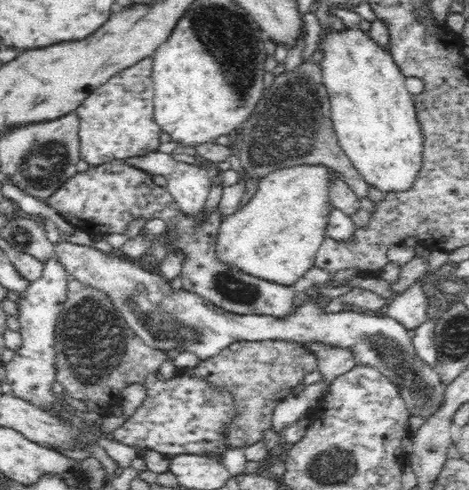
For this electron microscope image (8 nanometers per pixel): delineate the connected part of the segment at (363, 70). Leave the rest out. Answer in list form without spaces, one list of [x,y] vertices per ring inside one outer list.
[[[336,22],[335,26],[331,26],[331,31],[327,30],[325,39],[319,42],[323,50],[319,65],[324,87],[328,91],[331,119],[338,145],[368,185],[385,194],[410,189],[423,162],[424,137],[417,119],[414,95],[404,86],[406,76],[394,62],[388,48],[378,46],[369,37],[367,28],[347,29]]]

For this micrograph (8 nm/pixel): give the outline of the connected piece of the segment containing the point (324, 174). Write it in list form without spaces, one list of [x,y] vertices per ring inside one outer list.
[[[325,165],[284,167],[264,176],[259,180],[258,191],[246,206],[238,208],[234,215],[227,216],[221,223],[216,238],[218,259],[226,266],[236,267],[260,280],[293,287],[314,266],[317,250],[327,236],[325,231],[333,208],[329,196],[332,180],[333,170]]]

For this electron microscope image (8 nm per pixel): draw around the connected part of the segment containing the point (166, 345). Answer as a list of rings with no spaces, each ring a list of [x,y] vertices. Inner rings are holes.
[[[65,238],[53,244],[52,250],[72,279],[104,292],[111,299],[126,324],[148,347],[170,354],[188,351],[200,360],[206,360],[238,341],[285,340],[304,346],[308,342],[321,342],[326,346],[347,348],[353,352],[356,365],[374,366],[398,384],[410,415],[428,419],[444,402],[446,385],[440,380],[440,375],[434,367],[418,359],[410,329],[388,315],[354,311],[347,305],[343,311],[326,313],[317,296],[310,296],[308,302],[281,319],[268,315],[239,315],[182,288],[172,291],[172,282],[164,280],[158,273],[142,269],[125,255],[111,256],[93,246],[72,244]]]

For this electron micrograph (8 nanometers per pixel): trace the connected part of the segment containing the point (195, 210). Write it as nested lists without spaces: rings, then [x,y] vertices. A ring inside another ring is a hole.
[[[152,152],[144,157],[122,159],[122,163],[142,170],[150,176],[163,176],[167,181],[166,188],[174,198],[174,201],[178,203],[181,213],[189,217],[196,217],[204,210],[211,187],[213,186],[211,176],[204,167],[196,166],[196,164],[186,164],[186,162],[176,162],[172,158],[172,154],[162,154],[162,152]]]

